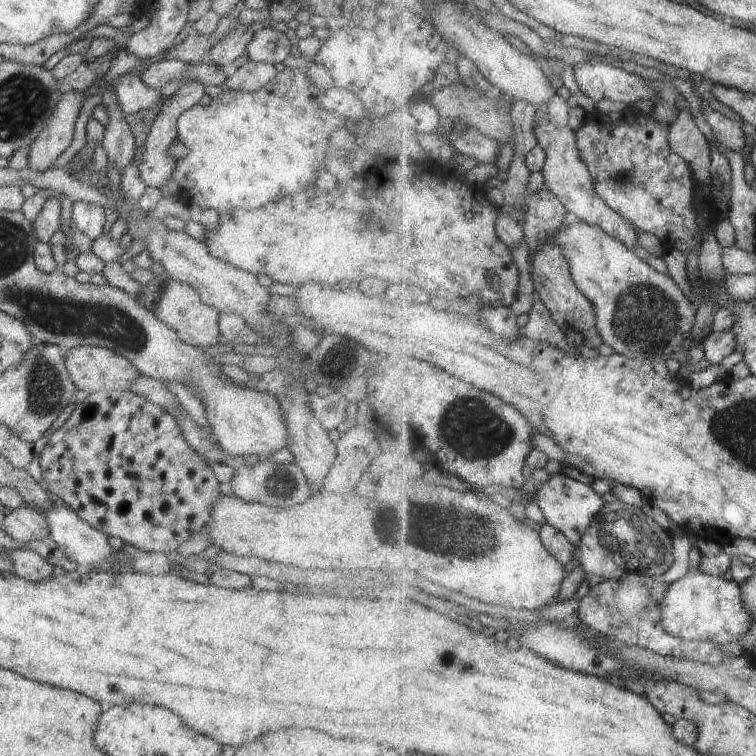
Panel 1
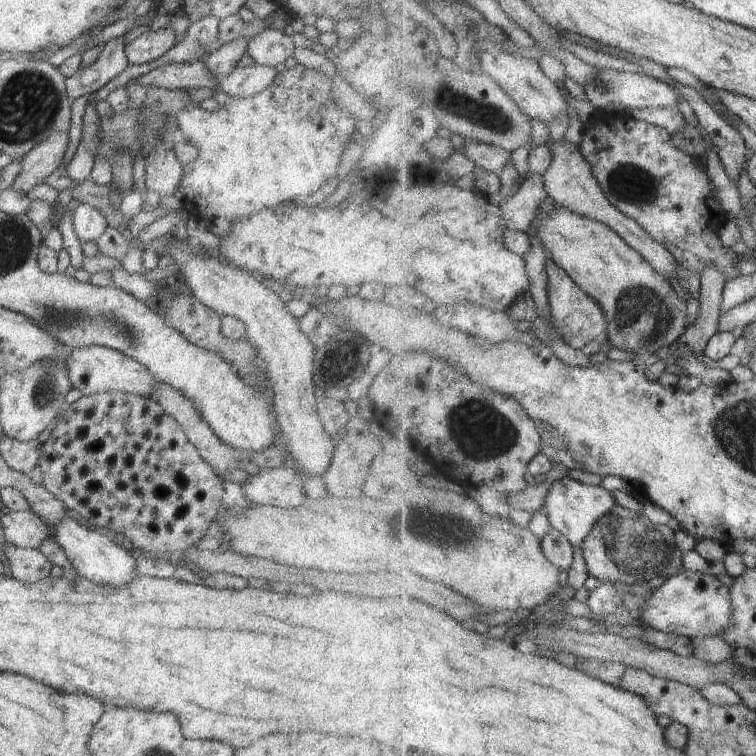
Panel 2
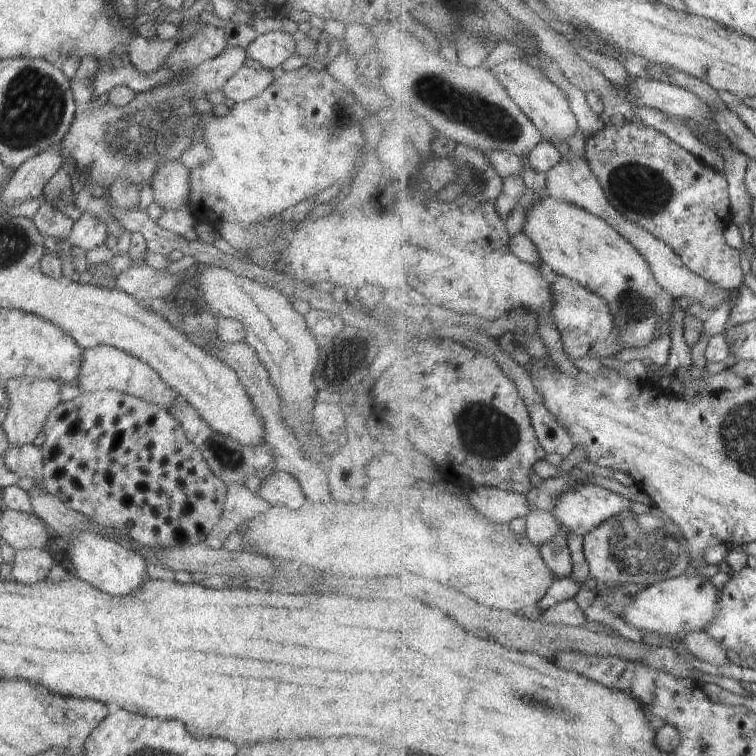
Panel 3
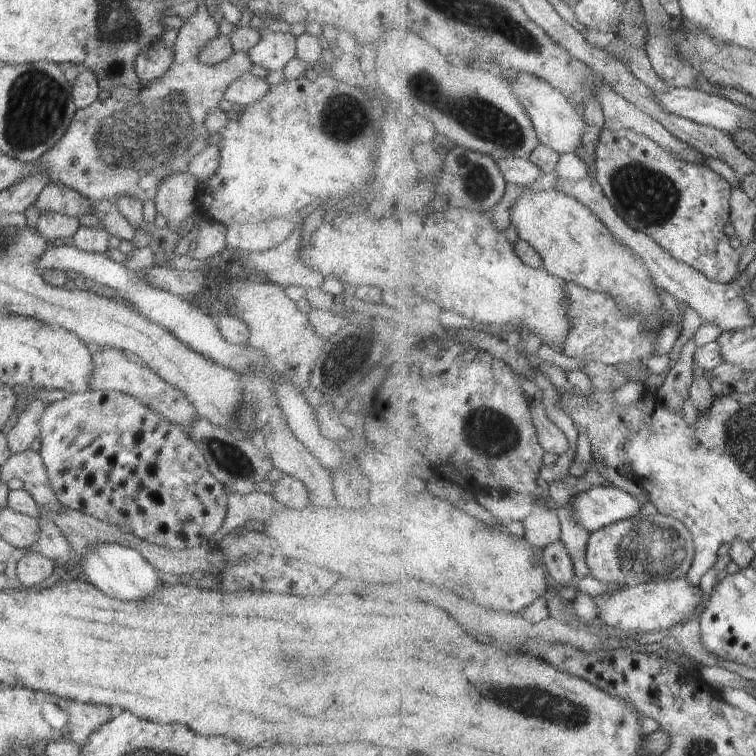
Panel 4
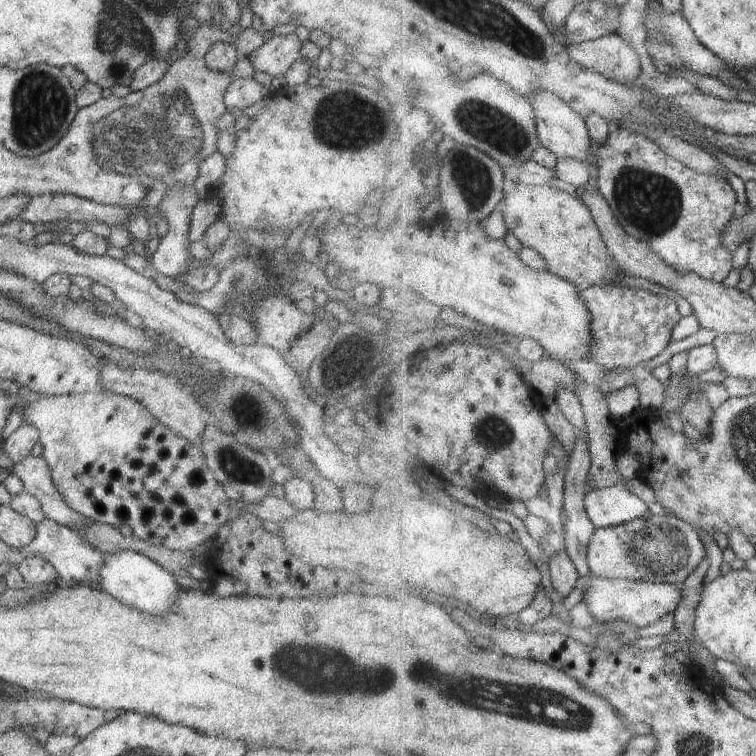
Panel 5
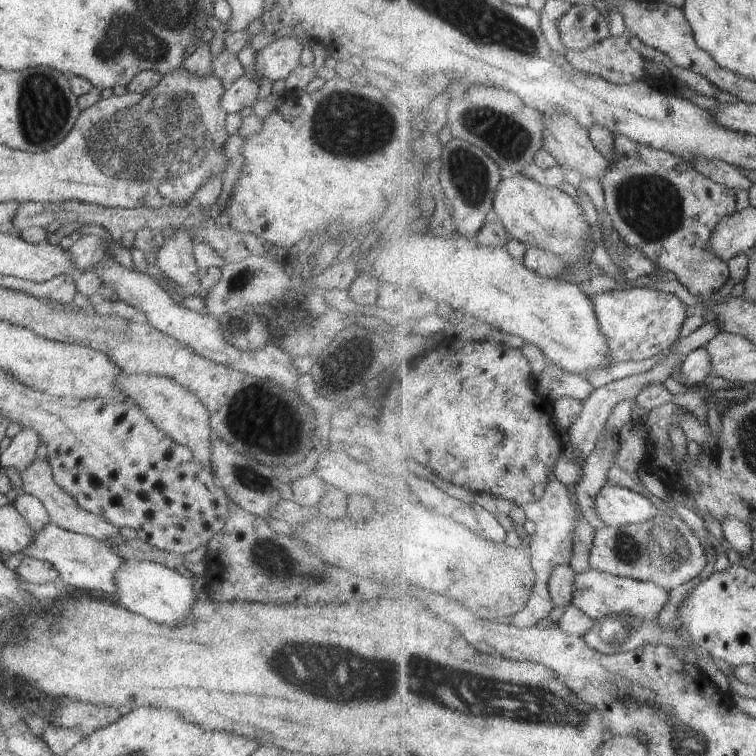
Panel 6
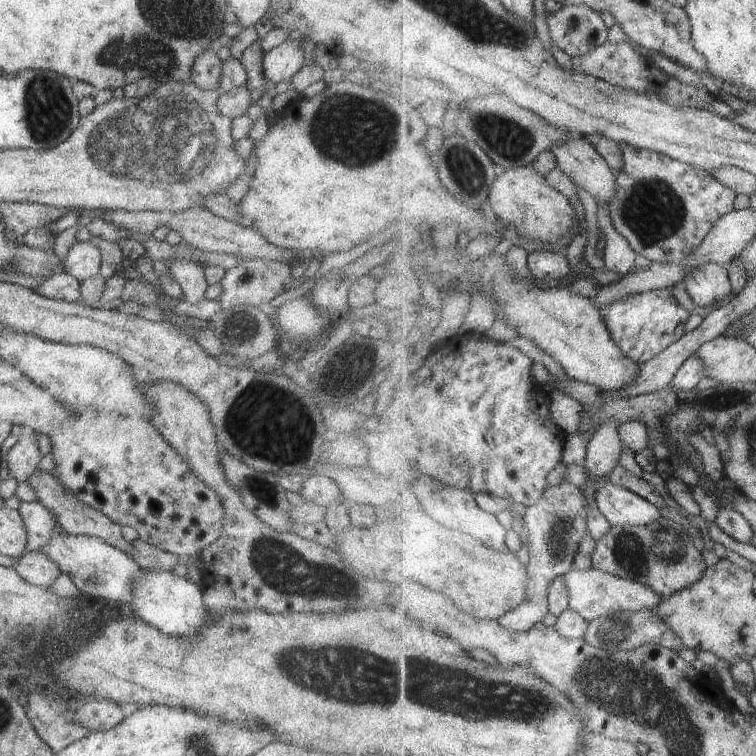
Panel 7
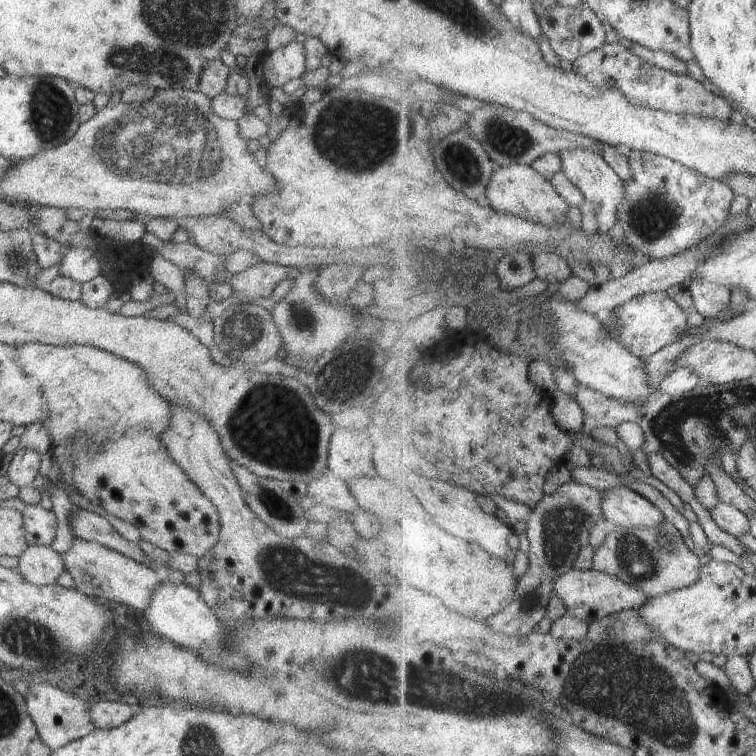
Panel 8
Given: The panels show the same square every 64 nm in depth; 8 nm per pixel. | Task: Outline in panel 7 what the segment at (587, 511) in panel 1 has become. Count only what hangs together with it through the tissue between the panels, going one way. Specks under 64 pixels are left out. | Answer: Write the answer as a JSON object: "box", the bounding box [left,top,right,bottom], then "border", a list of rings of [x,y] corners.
{"box":[597,481,662,526],"border":[[[612,481],[598,491],[597,501],[604,516],[613,525],[648,526],[662,518],[660,508],[653,502]]]}

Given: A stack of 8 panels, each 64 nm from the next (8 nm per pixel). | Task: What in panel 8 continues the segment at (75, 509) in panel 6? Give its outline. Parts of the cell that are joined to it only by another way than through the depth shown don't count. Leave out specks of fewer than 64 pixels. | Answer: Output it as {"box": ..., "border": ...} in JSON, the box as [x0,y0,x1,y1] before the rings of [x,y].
{"box":[69,508,148,566],"border":[[[78,508],[69,516],[69,527],[75,539],[98,542],[128,559],[147,566],[148,560],[137,544],[120,536],[114,526],[96,512]]]}

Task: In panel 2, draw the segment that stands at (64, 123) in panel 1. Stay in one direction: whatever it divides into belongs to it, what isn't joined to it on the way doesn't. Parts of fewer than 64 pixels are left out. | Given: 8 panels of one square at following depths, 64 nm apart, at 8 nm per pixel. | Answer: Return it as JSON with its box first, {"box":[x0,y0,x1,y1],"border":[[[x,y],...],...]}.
{"box":[12,130,69,194],"border":[[[69,130],[62,133],[56,131],[33,146],[32,150],[23,156],[22,169],[12,187],[27,194],[32,186],[44,183],[43,180],[61,165],[68,142]]]}

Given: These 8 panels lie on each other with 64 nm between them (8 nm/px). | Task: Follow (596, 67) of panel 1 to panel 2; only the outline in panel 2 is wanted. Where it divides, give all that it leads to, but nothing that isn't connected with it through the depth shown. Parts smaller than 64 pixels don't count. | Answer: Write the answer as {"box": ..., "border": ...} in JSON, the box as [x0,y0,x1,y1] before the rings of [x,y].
{"box":[585,68,680,110],"border":[[[605,68],[600,69],[597,81],[590,81],[585,92],[587,97],[596,108],[606,110],[608,105],[622,103],[624,106],[636,106],[638,108],[660,108],[660,106],[677,106],[680,102],[678,92],[670,86],[654,77],[634,72],[620,72],[618,70]]]}

